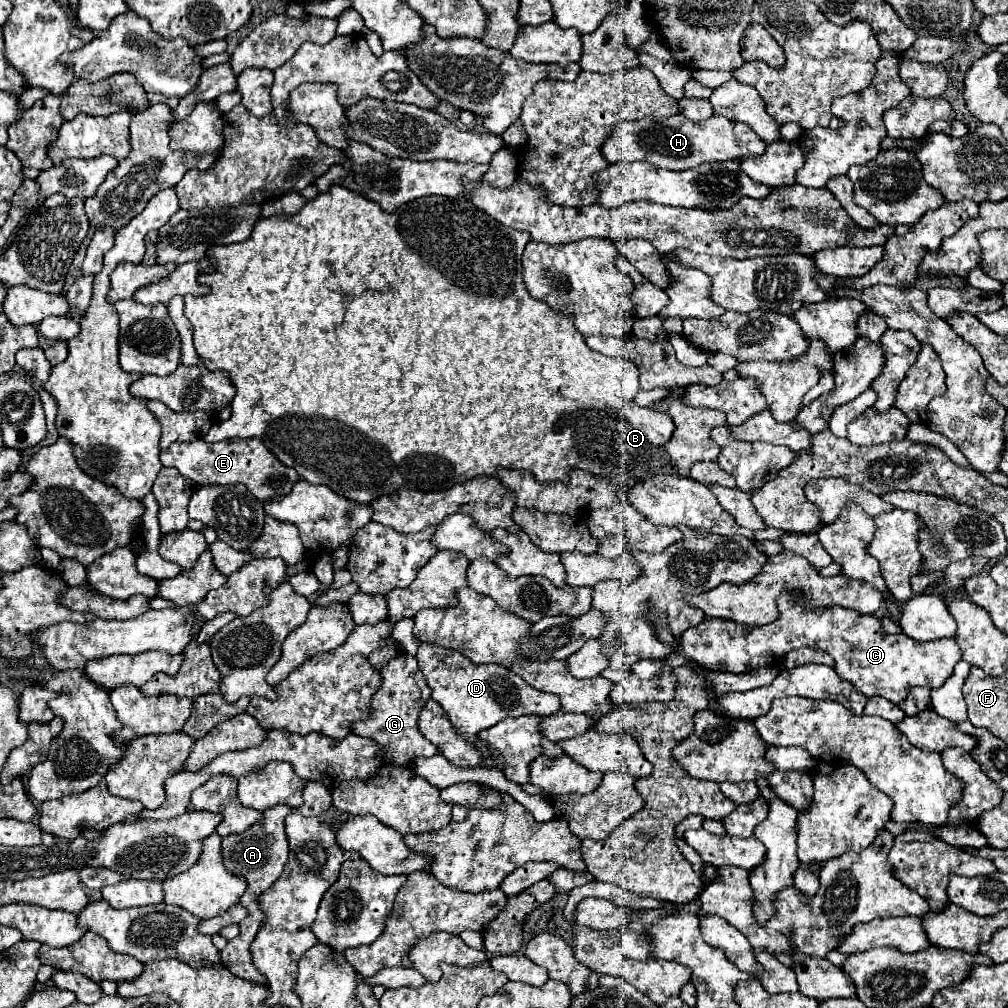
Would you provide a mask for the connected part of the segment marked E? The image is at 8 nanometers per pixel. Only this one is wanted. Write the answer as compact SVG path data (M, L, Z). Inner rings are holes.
M201 438L189 444L171 444L161 452L161 464L177 468L185 478L191 478L199 486L211 484L243 484L261 502L283 498L291 492L299 474L293 468L281 464L261 440L221 440L205 444Z

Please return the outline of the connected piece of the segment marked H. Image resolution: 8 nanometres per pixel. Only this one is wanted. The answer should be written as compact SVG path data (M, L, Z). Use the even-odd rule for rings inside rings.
M675 114L671 118L659 120L643 118L635 122L617 122L603 142L601 154L605 156L607 164L645 160L665 170L689 170L703 162L727 162L759 156L761 152L765 152L766 147L766 143L757 138L757 134L747 128L747 124L727 120L725 116L711 116L703 122L691 122L685 116Z

